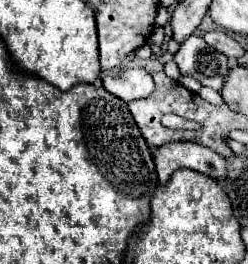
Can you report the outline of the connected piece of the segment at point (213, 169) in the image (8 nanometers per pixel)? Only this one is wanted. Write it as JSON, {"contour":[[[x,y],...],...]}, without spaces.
{"contour":[[[172,141],[156,149],[154,163],[158,171],[158,181],[164,185],[176,169],[194,169],[208,177],[220,179],[226,175],[226,161],[210,147],[194,141]]]}

